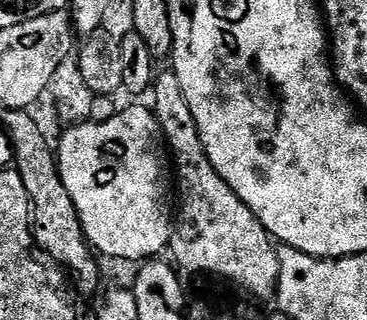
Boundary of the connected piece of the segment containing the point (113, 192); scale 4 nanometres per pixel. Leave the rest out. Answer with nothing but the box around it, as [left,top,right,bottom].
[56,109,172,279]

